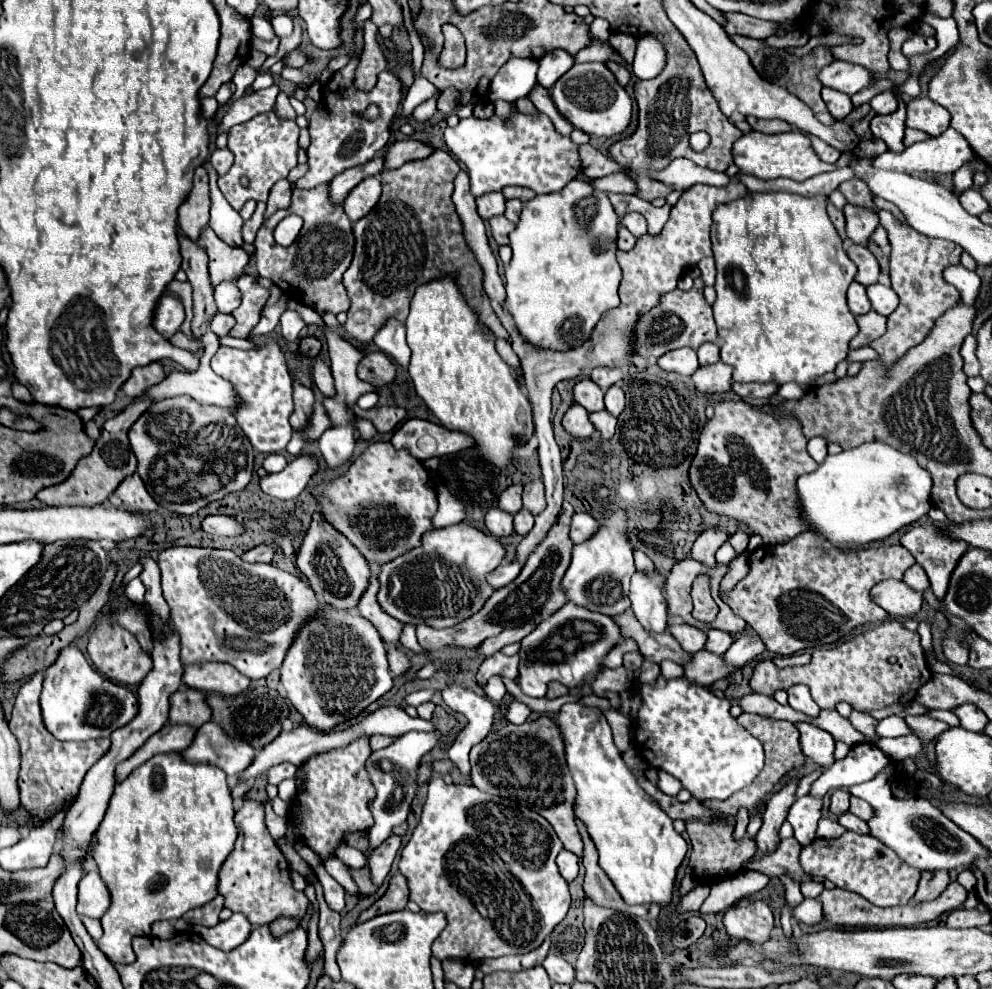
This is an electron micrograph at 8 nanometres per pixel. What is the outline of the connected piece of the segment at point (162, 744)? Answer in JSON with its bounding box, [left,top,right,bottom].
[115,724,195,782]

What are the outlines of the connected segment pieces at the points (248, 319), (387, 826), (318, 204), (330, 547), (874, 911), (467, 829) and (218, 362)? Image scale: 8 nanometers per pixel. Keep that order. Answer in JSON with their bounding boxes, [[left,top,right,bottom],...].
[[231,276,269,338],[367,732,439,846],[255,186,353,316],[297,512,369,610],[821,882,967,928],[399,774,571,962],[211,342,295,454]]

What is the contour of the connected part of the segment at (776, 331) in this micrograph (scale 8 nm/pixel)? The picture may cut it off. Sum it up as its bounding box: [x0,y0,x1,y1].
[713,192,857,386]

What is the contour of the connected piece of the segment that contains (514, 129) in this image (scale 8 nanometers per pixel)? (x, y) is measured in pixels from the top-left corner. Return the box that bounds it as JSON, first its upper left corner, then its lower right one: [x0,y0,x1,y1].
[445,112,581,198]

